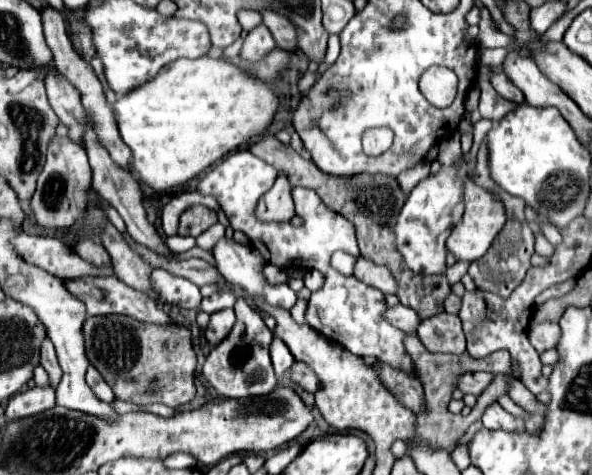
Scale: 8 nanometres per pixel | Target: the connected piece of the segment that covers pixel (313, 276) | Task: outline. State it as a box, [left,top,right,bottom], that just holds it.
[305,271,325,291]

